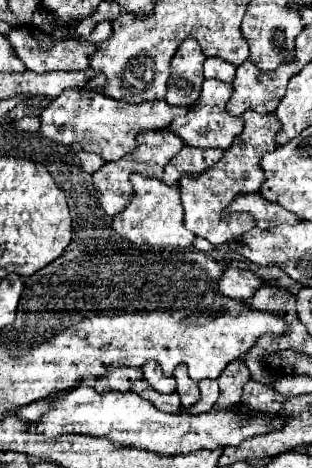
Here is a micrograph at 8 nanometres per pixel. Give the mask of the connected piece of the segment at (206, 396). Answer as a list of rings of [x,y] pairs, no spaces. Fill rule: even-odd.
[[[206,378],[206,380],[202,380],[198,386],[200,386],[200,400],[198,400],[190,410],[186,410],[186,412],[192,412],[192,414],[206,412],[206,410],[210,410],[210,408],[216,404],[216,400],[218,400],[220,390],[218,390],[218,382],[216,382],[216,380]]]

